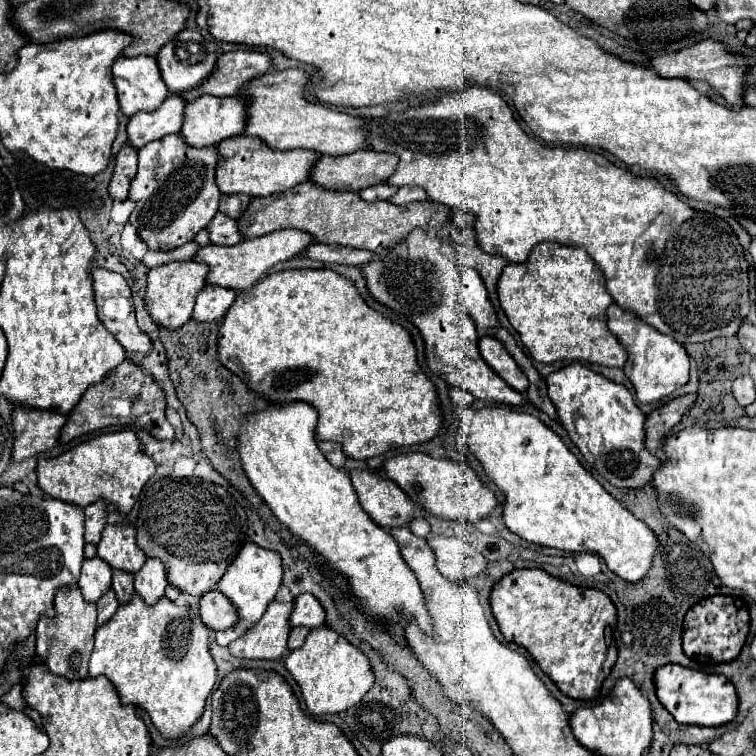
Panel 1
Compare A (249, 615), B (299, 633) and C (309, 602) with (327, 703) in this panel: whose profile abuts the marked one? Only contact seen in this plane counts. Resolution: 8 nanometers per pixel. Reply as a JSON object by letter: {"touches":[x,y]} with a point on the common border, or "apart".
{"A":"apart","B":{"touches":[303,642]},"C":{"touches":[317,627]}}

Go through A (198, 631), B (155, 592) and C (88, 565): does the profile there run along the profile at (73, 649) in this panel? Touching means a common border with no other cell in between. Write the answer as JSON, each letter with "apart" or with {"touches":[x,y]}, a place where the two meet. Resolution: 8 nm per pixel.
{"A":{"touches":[91,650]},"B":"apart","C":{"touches":[83,596]}}

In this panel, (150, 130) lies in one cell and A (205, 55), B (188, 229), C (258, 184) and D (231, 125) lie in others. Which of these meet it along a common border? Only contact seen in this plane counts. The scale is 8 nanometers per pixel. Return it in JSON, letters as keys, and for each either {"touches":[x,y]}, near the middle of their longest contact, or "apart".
{"A":{"touches":[175,93]},"B":{"touches":[158,139]},"C":"apart","D":{"touches":[184,117]}}

